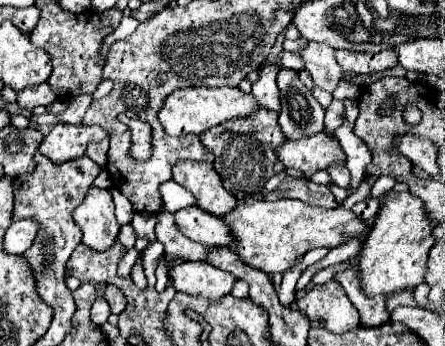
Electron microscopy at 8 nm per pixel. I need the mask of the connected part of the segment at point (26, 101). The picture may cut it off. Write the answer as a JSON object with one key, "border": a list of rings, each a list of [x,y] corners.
{"border":[[[39,84],[33,88],[25,88],[23,92],[17,92],[17,104],[21,110],[31,112],[35,106],[49,106],[55,102],[55,94],[51,92],[49,84]]]}

